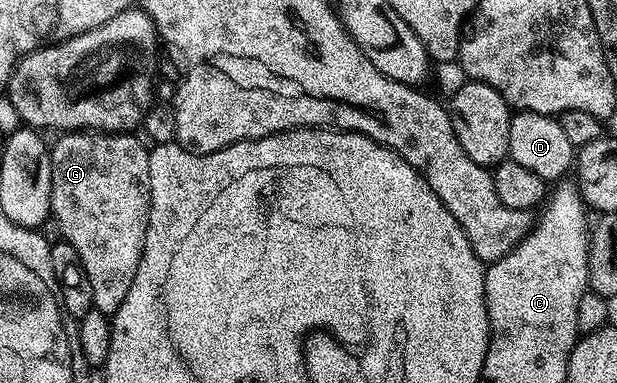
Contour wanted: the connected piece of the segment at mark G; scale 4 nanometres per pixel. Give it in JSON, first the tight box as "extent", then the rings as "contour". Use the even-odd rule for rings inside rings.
{"extent":[51,130,151,316],"contour":[[[67,130],[51,149],[51,216],[59,223],[59,232],[64,241],[77,250],[77,258],[81,258],[81,266],[85,270],[85,278],[89,278],[92,288],[94,307],[99,312],[113,316],[125,296],[129,286],[133,286],[133,274],[137,274],[137,262],[141,262],[141,254],[145,246],[145,230],[149,226],[149,210],[151,209],[151,191],[149,190],[149,148],[131,132],[106,132],[100,130]]]}

